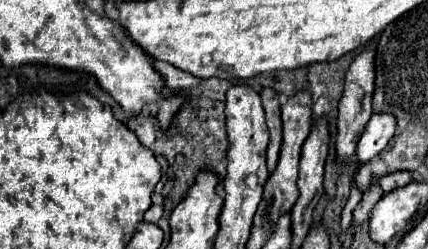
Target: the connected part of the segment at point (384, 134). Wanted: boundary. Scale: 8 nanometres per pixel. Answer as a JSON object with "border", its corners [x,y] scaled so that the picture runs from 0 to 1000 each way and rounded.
{"border":[[[874,454],[864,470],[864,486],[855,494],[855,518],[836,566],[836,598],[832,598],[836,647],[855,655],[874,622],[883,622],[907,582],[921,526],[925,526],[925,470],[921,462]]]}

